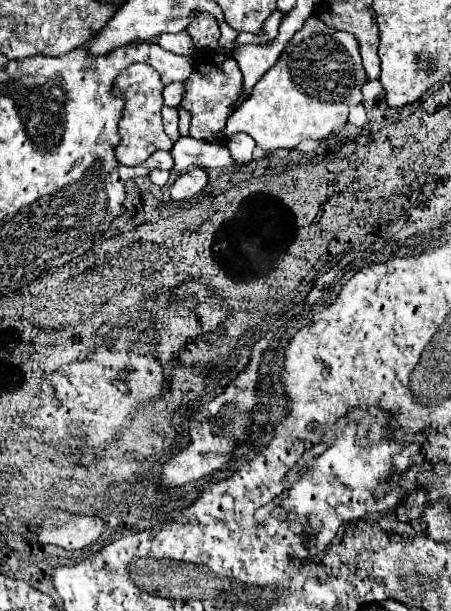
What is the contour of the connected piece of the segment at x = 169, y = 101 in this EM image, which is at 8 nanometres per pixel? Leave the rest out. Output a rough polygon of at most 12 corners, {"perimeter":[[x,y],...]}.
{"perimeter":[[181,85],[165,87],[165,105],[179,107]]}

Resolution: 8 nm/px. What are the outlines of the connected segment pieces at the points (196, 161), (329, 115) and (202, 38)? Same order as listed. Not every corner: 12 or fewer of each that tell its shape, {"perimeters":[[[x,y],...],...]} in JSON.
{"perimeters":[[[181,137],[171,149],[177,171],[227,167],[223,143]],[[311,17],[237,107],[265,151],[325,139],[361,103],[359,45]],[[211,13],[193,15],[185,31],[195,47],[217,47],[219,23]]]}

